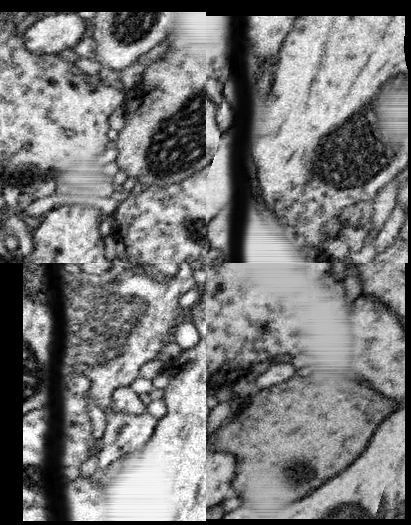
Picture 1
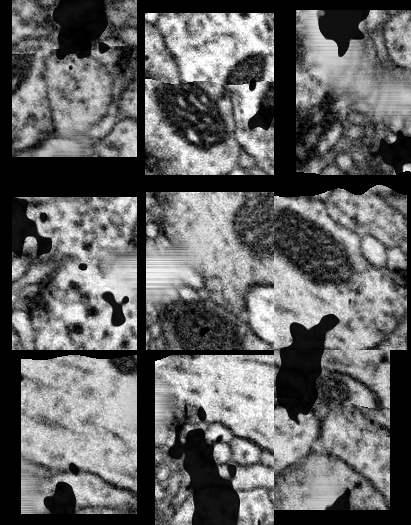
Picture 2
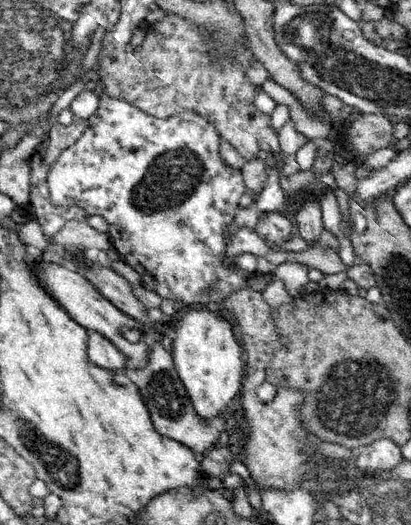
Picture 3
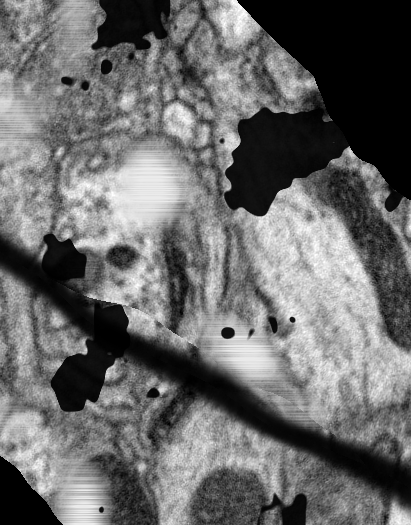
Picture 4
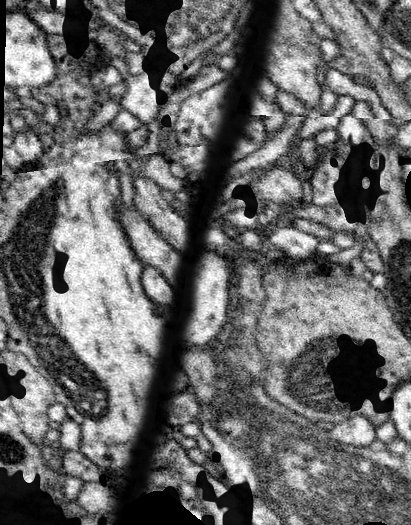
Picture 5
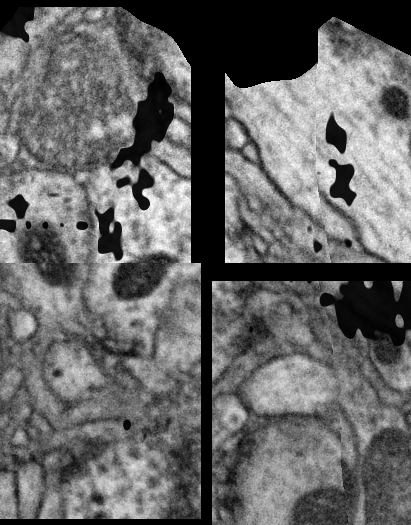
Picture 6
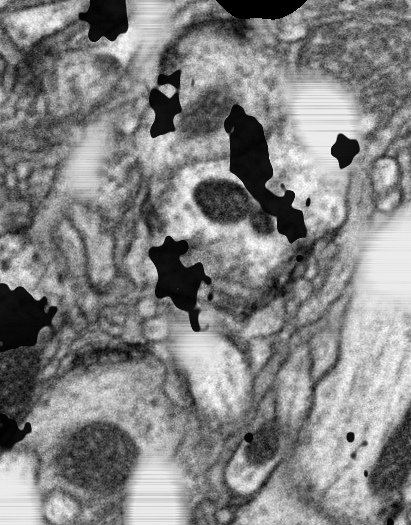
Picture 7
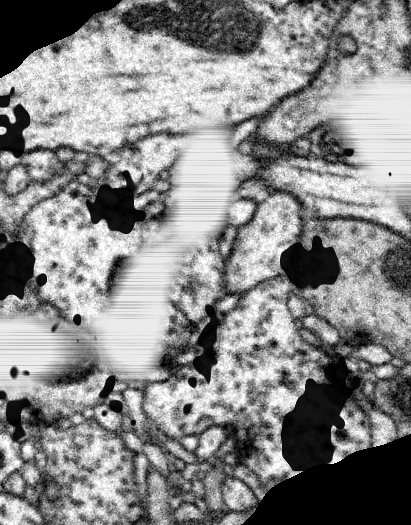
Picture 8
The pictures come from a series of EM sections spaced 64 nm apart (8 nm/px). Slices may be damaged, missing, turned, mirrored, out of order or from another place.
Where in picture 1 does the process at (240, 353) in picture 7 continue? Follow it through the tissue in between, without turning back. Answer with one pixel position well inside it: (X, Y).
(383, 357)

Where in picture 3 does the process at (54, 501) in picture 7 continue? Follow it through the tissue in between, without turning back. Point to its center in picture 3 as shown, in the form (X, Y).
(384, 455)

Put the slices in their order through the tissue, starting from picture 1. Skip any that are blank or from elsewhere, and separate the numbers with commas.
1, 8, 2, 6, 7, 4, 5, 3

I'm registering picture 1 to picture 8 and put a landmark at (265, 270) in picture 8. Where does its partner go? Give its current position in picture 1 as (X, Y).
(362, 349)

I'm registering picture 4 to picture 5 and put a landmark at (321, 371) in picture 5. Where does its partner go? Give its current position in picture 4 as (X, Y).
(232, 506)

